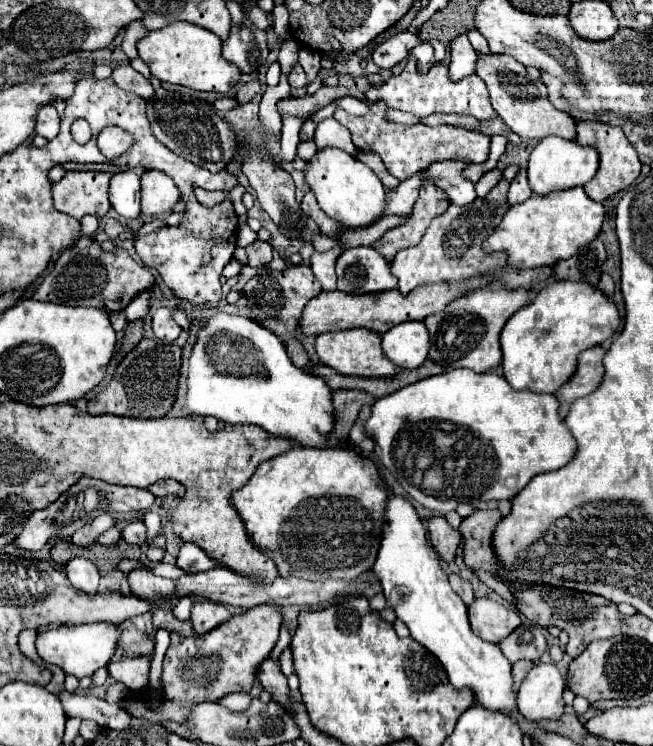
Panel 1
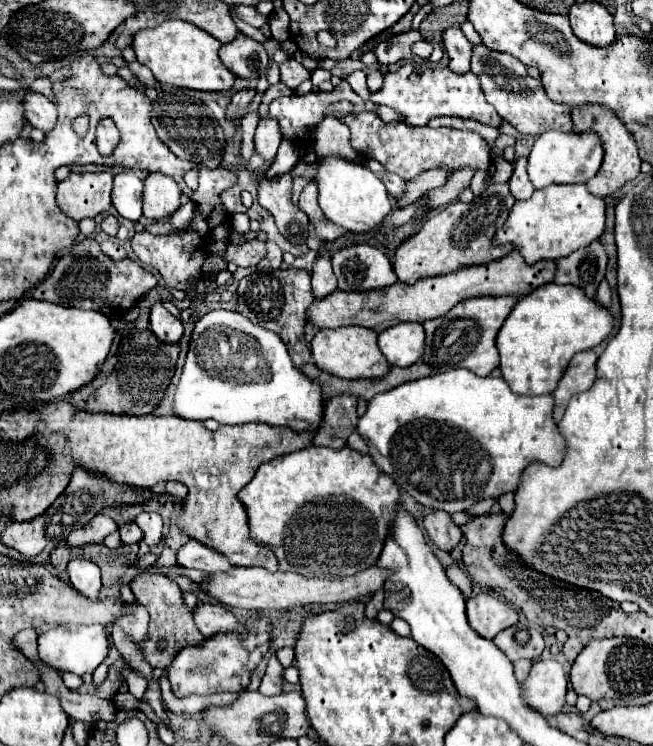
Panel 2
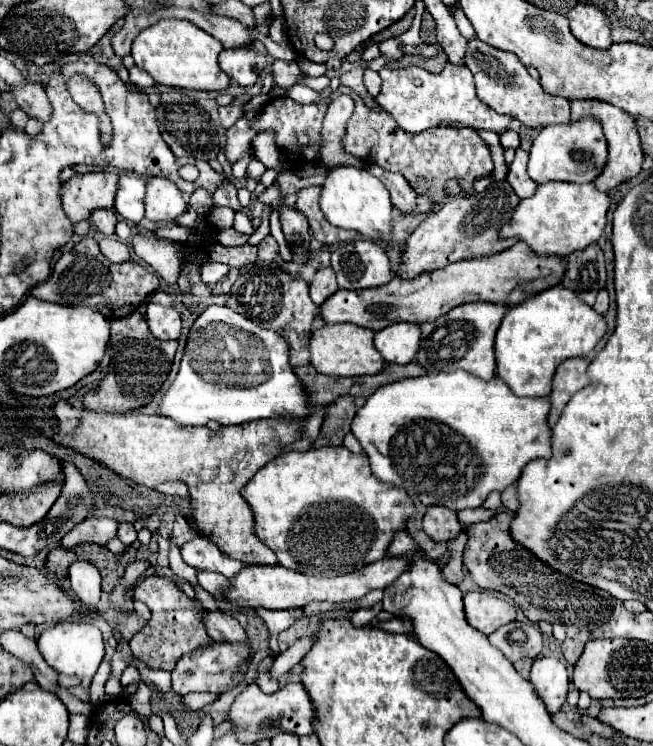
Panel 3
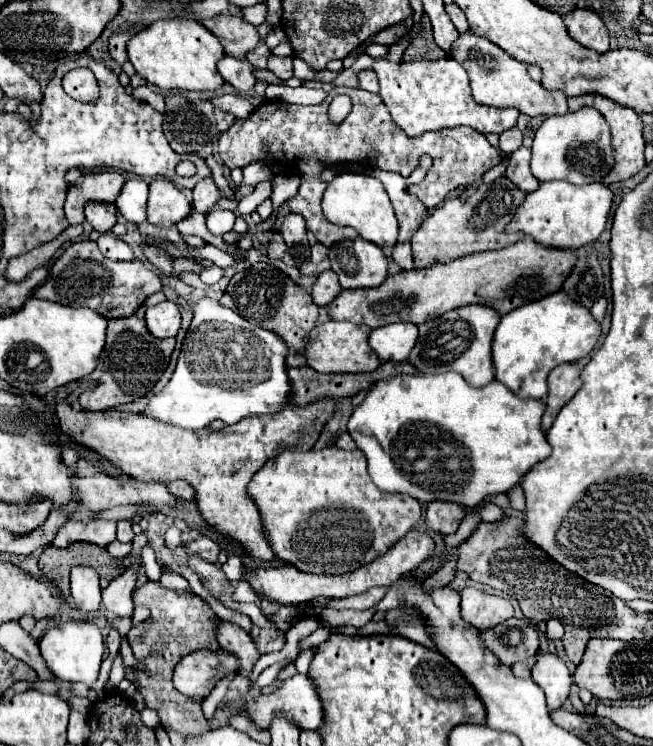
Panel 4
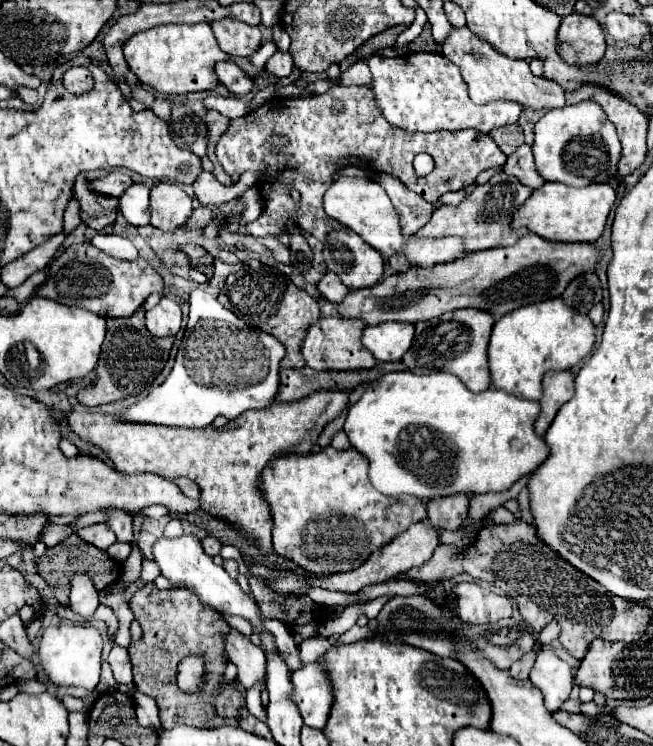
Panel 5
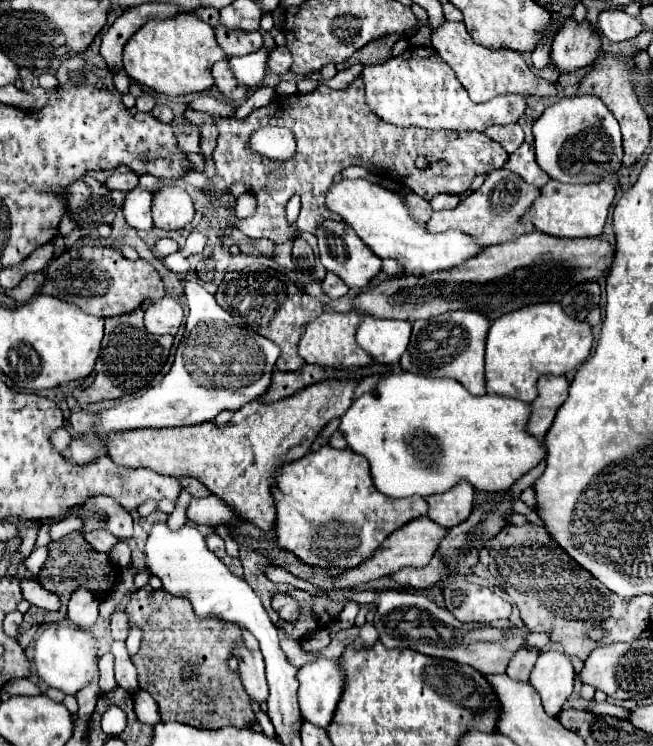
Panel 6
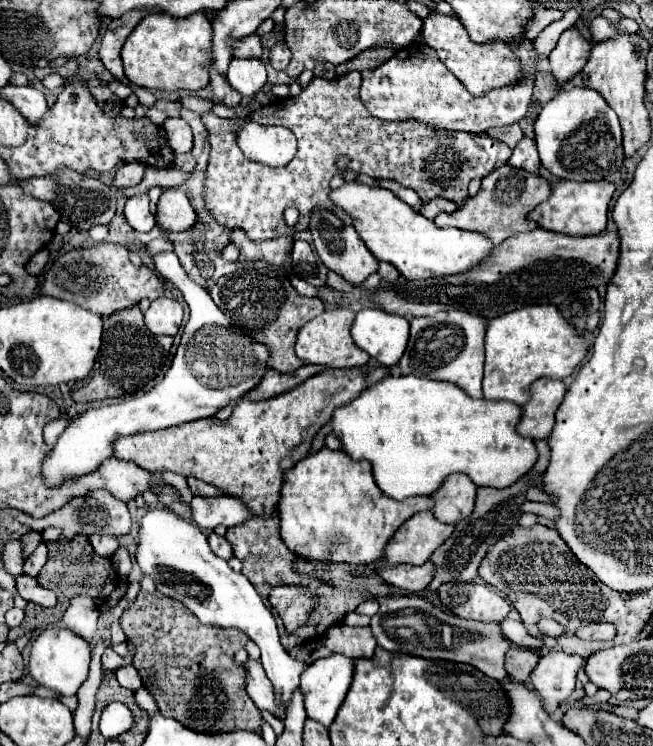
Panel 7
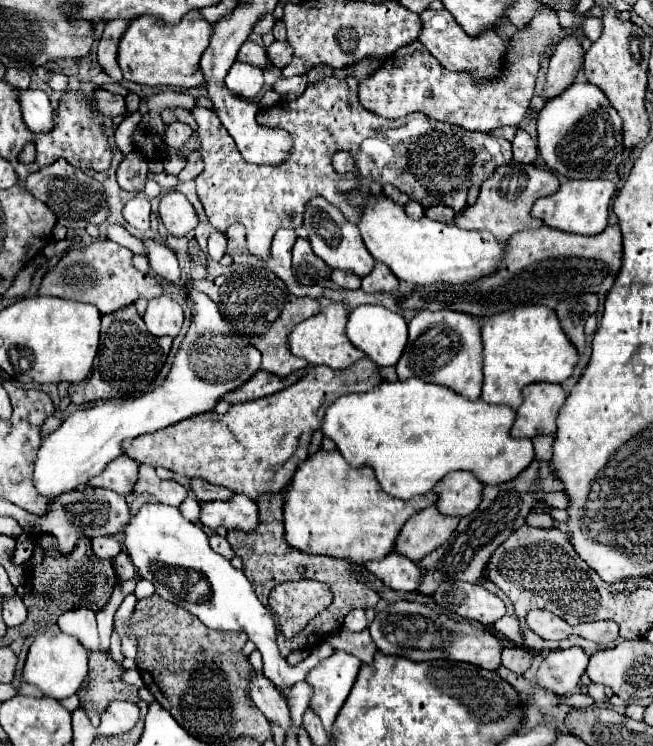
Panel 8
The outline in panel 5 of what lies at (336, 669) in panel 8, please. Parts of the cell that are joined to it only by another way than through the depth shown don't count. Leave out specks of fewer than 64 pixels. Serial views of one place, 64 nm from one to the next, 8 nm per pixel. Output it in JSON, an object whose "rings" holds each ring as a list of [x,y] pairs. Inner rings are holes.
{"rings":[[[314,662],[294,672],[292,684],[292,700],[296,700],[304,724],[322,730],[332,706],[332,686],[328,674],[318,662]]]}

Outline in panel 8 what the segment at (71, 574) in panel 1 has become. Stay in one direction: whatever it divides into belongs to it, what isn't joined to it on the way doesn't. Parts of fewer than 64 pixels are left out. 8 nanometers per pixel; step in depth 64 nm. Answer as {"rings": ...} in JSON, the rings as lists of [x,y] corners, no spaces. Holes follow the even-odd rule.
{"rings":[[[74,608],[72,612],[64,612],[64,616],[58,618],[58,626],[62,632],[78,638],[90,652],[100,652],[96,614],[90,608]]]}

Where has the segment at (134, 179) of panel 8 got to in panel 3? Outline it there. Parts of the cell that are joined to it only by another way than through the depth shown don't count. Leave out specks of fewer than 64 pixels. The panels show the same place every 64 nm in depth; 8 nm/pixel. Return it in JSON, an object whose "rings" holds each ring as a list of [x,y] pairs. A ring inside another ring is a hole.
{"rings":[[[94,172],[94,174],[74,174],[62,184],[62,208],[66,216],[76,224],[86,220],[92,210],[112,208],[116,196],[118,174],[114,172]]]}

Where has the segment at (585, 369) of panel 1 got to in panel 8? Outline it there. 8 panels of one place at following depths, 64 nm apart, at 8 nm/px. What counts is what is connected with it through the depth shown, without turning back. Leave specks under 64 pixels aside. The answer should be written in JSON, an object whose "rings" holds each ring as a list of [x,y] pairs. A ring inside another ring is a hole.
{"rings":[[[536,382],[524,388],[524,402],[518,408],[512,426],[514,438],[534,438],[556,432],[556,414],[562,408],[566,394],[560,384]]]}

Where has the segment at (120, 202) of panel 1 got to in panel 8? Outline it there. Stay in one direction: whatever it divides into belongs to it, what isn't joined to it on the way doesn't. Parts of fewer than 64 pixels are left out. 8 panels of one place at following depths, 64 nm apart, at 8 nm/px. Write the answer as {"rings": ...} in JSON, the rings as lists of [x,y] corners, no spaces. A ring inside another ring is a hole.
{"rings":[[[134,196],[124,206],[124,218],[136,230],[150,230],[150,202],[146,196]]]}

